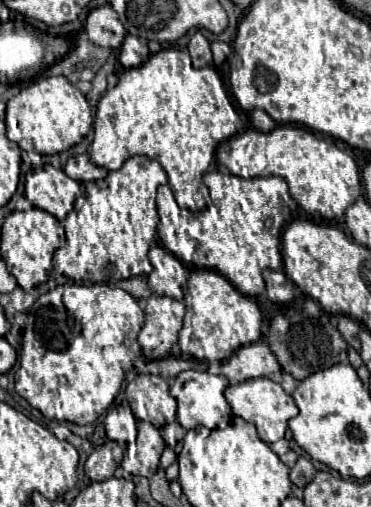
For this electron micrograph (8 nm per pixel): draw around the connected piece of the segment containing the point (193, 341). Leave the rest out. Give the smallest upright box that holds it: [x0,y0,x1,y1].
[179,270,261,360]

